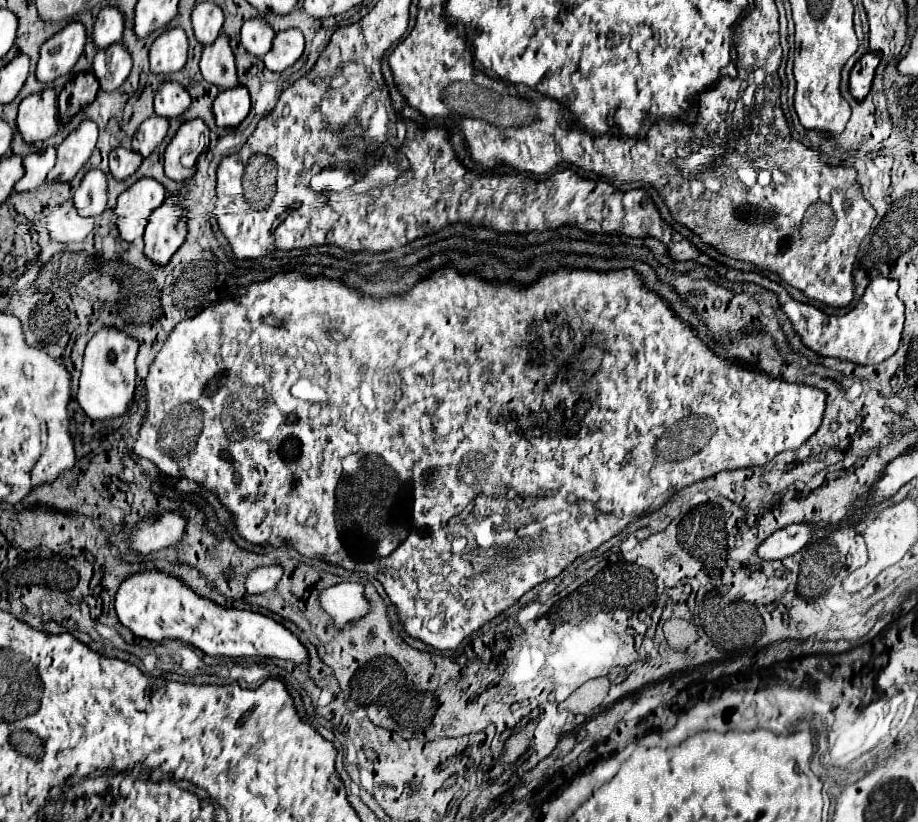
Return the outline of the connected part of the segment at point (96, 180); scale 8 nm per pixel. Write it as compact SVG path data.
M99 168L89 170L73 200L81 216L99 216L107 206L107 176Z

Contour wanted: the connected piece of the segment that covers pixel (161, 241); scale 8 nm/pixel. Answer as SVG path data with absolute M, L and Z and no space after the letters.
M167 198L149 218L145 228L145 256L157 266L169 264L171 256L183 244L187 226L185 226L185 210L179 208L177 198Z

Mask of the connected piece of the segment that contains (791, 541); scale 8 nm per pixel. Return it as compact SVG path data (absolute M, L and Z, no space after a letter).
M793 522L777 532L773 532L761 546L759 546L759 556L763 560L777 560L777 558L787 558L811 540L817 524L813 522Z

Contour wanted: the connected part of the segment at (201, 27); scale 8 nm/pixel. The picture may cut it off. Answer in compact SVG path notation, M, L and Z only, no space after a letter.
M201 2L193 8L193 30L197 42L209 46L217 40L223 26L223 12L213 2Z

